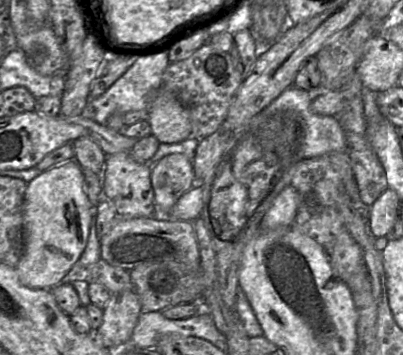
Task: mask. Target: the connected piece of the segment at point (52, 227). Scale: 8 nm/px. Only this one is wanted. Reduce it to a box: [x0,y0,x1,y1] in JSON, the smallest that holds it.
[16,160,96,289]

